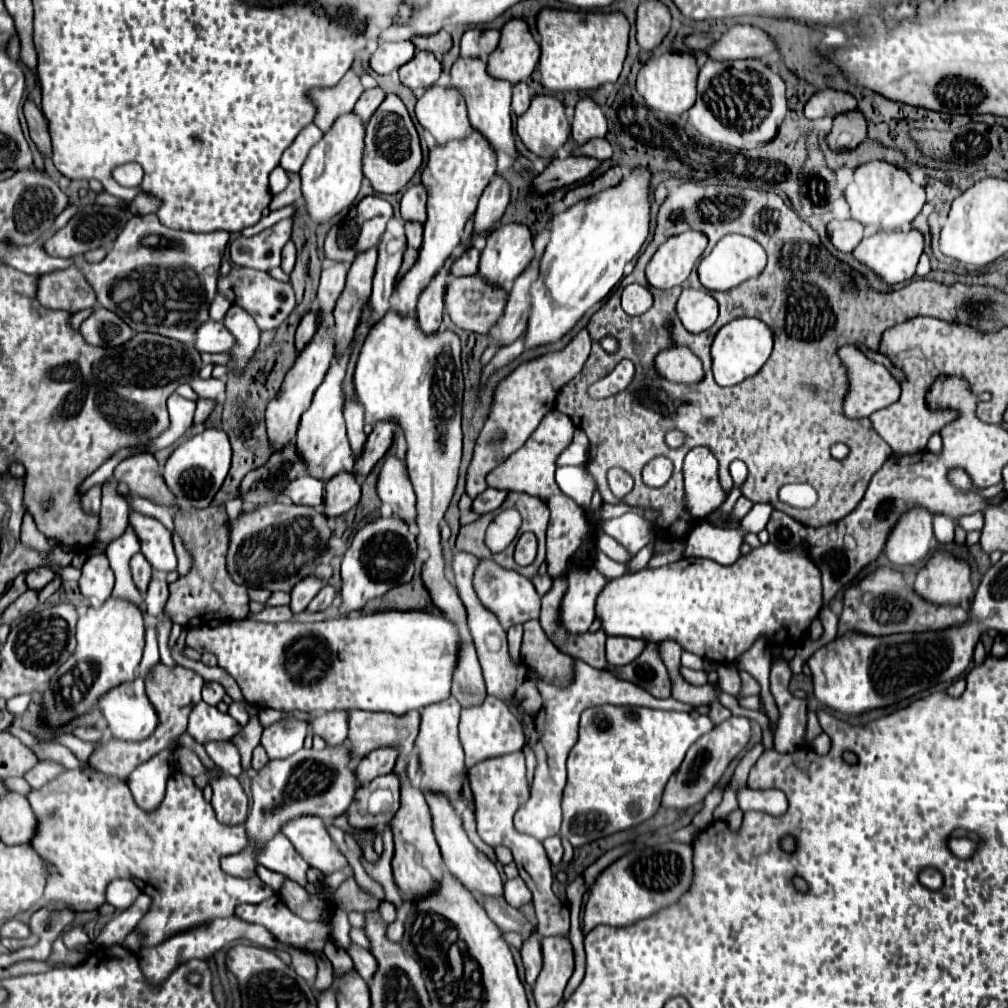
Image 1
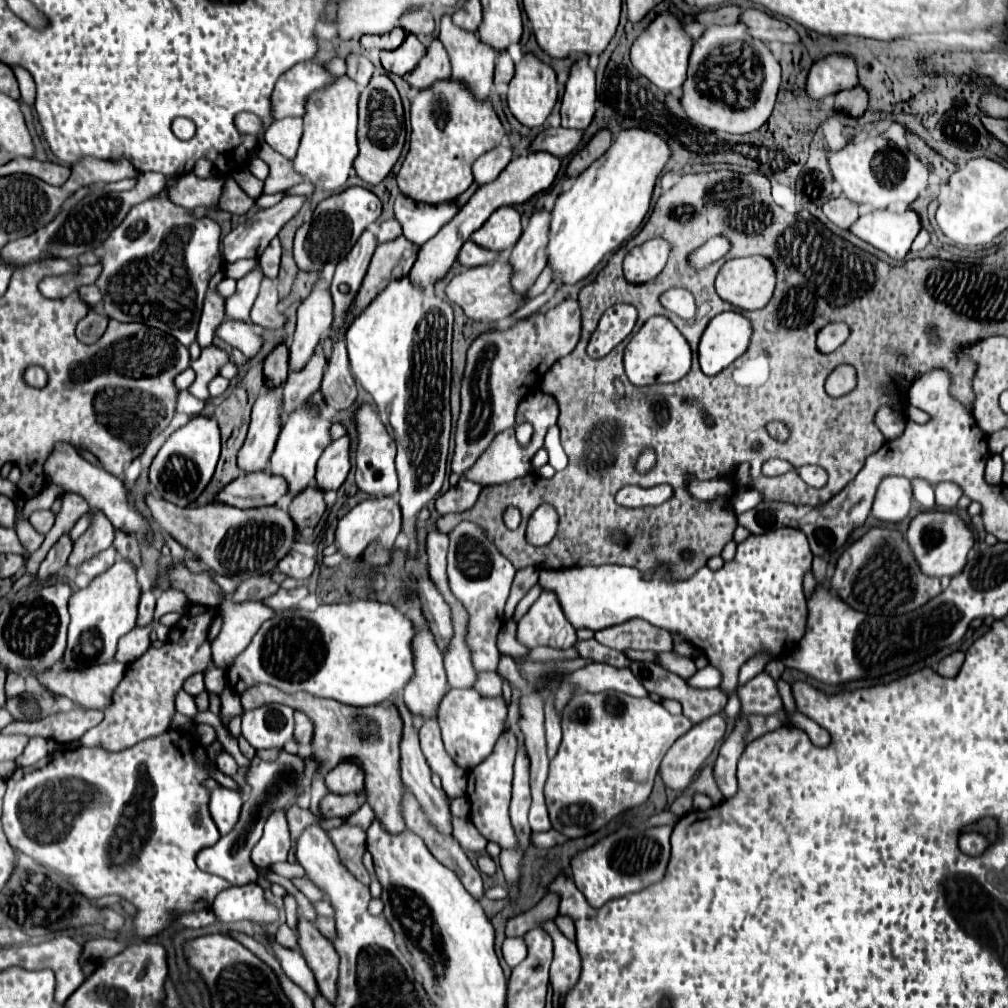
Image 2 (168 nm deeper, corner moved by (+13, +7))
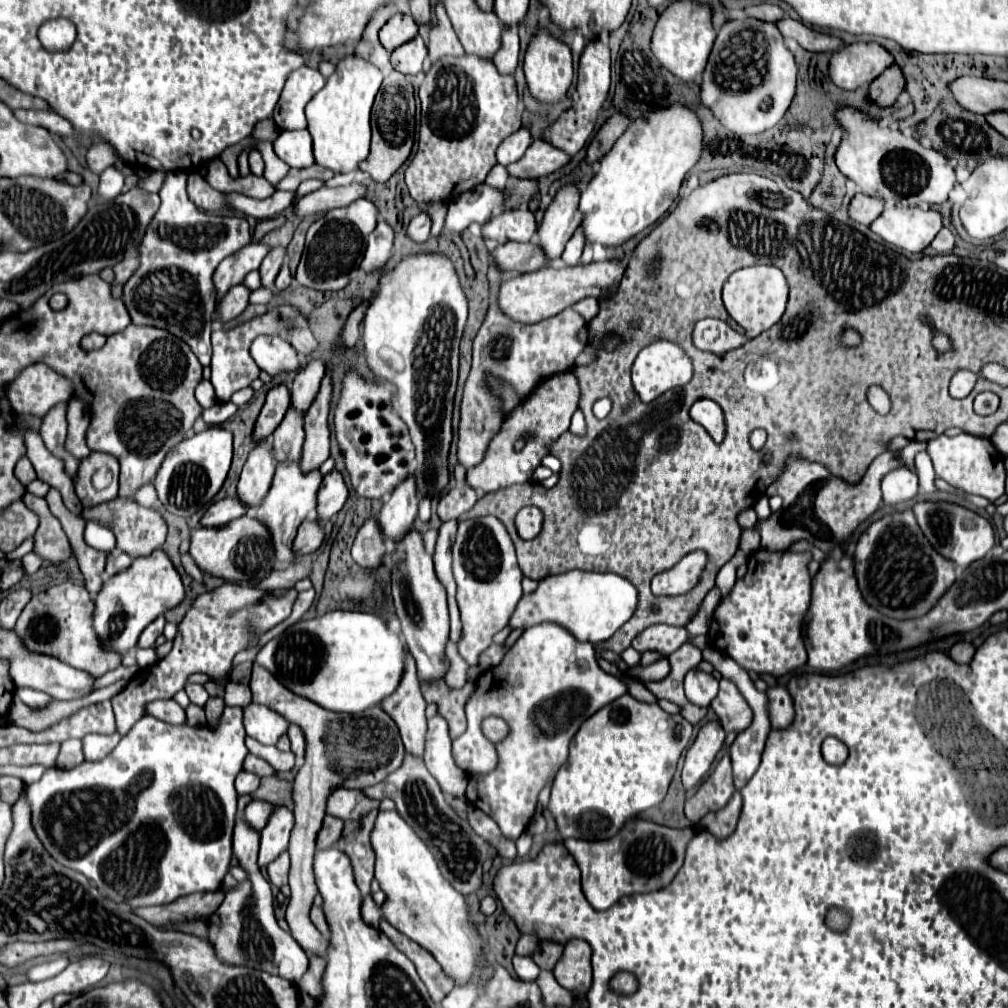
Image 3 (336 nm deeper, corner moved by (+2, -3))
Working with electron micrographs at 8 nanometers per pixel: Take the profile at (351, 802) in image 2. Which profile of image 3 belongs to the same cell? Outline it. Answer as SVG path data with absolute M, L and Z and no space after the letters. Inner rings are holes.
M326 816L324 818L324 826L320 830L320 836L316 840L316 846L318 848L330 848L330 846L334 846L340 840L342 828L344 828L344 820L340 820L336 816Z

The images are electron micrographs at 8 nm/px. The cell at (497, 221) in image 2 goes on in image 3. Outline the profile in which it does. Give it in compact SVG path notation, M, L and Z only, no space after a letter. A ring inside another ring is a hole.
M530 210L516 212L500 212L482 226L484 240L496 240L498 244L506 244L508 240L530 242L536 232L536 220Z

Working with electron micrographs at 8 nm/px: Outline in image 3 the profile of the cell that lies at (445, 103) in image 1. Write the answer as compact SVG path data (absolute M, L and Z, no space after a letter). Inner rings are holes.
M442 4L436 8L436 18L430 24L430 38L428 38L428 62L436 64L444 56L462 56L462 44L454 34L454 28L446 16Z

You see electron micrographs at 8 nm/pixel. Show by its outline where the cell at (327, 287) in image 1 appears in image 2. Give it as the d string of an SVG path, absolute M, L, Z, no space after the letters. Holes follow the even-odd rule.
M319 278L315 290L297 310L297 330L289 348L289 368L301 370L313 356L317 342L329 334L333 322L333 300L329 294L329 280Z

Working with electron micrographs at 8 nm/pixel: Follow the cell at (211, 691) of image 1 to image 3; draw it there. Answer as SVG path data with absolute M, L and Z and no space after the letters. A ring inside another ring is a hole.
M188 684L186 686L186 694L188 694L190 702L198 704L198 706L204 706L208 702L208 698L210 698L208 692L206 692L206 688L202 684Z

